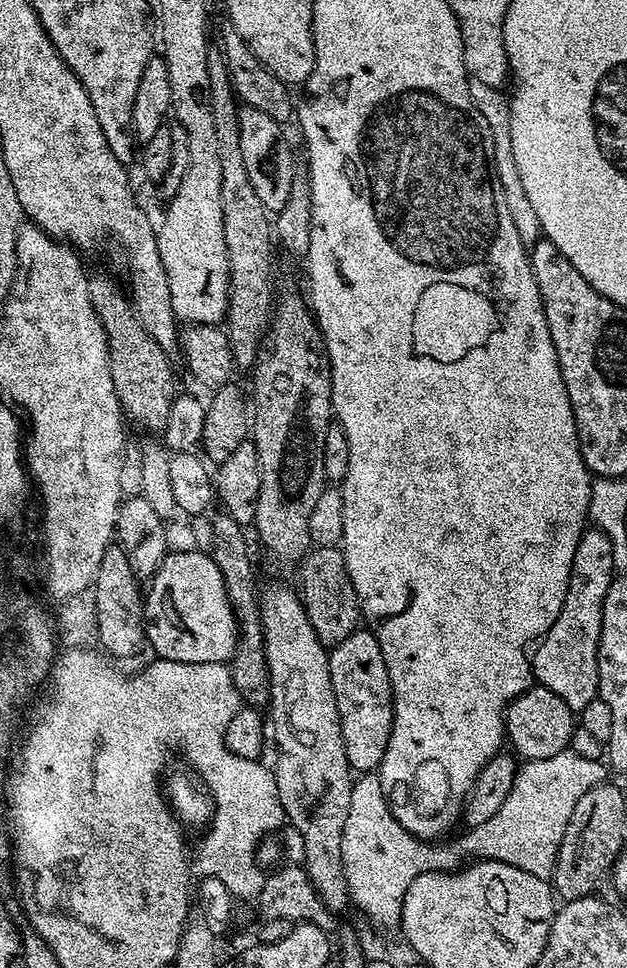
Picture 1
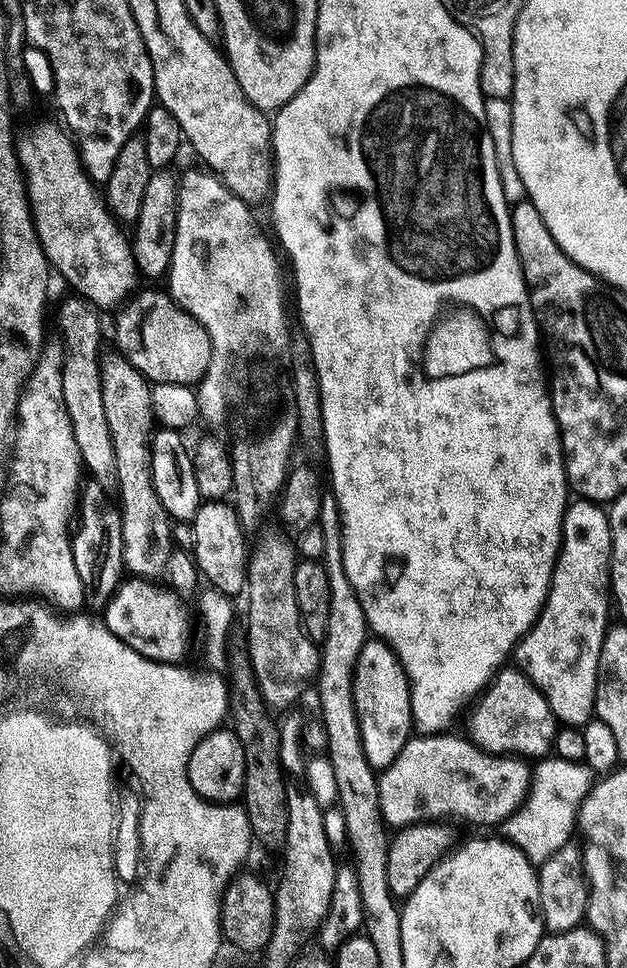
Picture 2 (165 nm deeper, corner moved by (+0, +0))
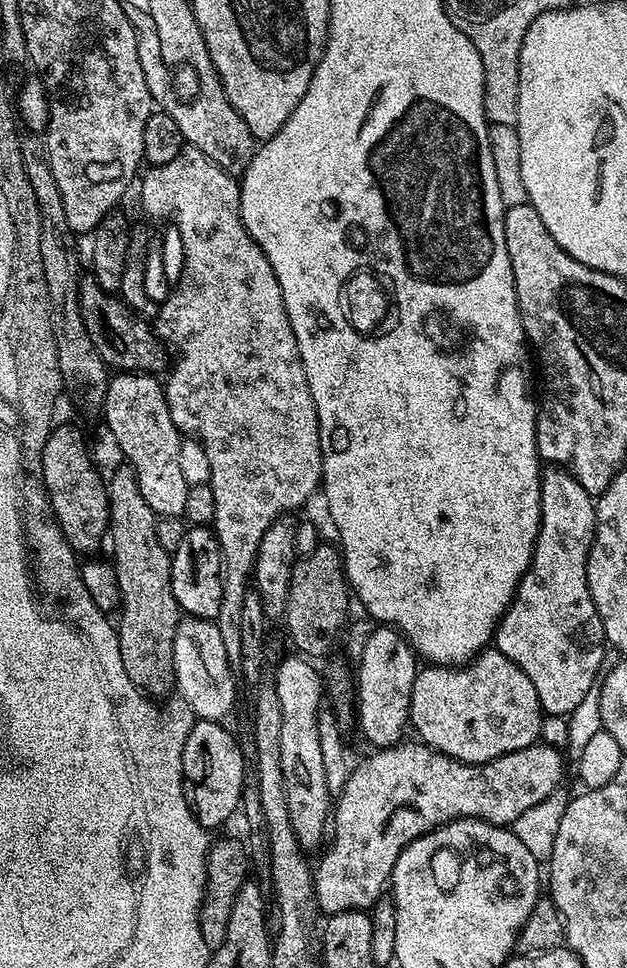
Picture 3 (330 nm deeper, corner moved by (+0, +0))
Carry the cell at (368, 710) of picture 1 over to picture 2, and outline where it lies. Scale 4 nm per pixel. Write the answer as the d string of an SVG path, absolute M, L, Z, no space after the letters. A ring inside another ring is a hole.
M370 638L362 646L352 675L352 693L366 762L370 762L374 770L388 768L414 732L410 686L404 667L389 644L379 638Z

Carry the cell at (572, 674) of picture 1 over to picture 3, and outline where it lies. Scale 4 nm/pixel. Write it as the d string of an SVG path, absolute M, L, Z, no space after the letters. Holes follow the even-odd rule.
M545 467L540 473L540 529L536 535L534 554L526 574L516 587L516 597L512 599L508 613L496 627L494 647L506 654L506 658L510 658L510 662L514 662L514 666L518 666L522 674L534 682L541 709L549 716L569 717L582 698L593 695L594 685L601 675L600 663L604 660L606 641L602 618L586 582L588 555L595 537L594 497L582 490L580 483L566 469Z

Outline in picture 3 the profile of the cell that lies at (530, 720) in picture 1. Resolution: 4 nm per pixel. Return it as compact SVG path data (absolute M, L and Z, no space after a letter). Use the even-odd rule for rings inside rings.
M494 646L463 666L421 667L414 678L408 718L423 743L467 764L485 764L514 750L528 748L541 739L542 709L534 682L530 682L530 678L526 678L526 674Z

